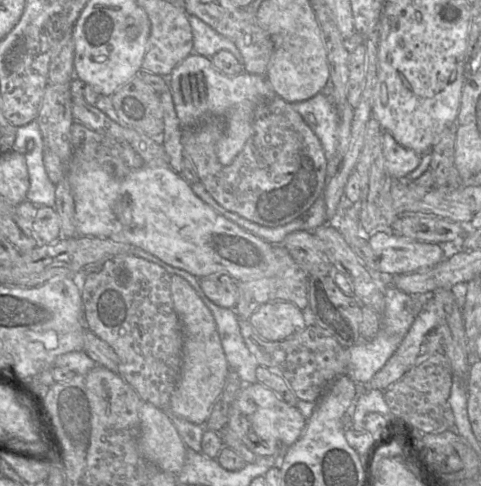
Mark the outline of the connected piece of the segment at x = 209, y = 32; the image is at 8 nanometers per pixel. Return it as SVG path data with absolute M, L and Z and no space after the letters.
M189 16L189 22L193 33L193 53L212 58L219 51L226 50L242 61L239 49L231 40L216 32L196 16Z

